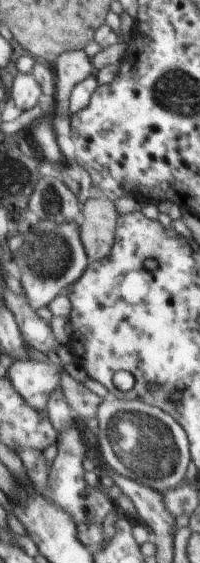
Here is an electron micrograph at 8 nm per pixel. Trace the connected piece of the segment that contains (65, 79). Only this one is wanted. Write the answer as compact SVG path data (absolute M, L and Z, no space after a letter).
M69 50L62 53L55 65L56 93L55 93L55 114L59 117L69 117L69 97L73 87L87 79L93 73L93 66L90 57L84 50Z

